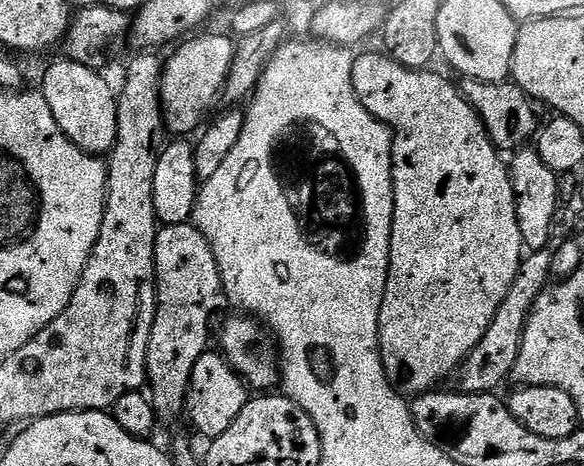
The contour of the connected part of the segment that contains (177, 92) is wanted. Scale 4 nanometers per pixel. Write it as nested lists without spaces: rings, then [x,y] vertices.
[[[229,33],[201,34],[194,36],[199,38],[186,40],[191,42],[183,41],[183,46],[170,59],[166,58],[162,67],[162,117],[165,129],[169,133],[171,130],[174,136],[190,136],[186,134],[192,133],[194,129],[197,131],[207,121],[206,113],[213,108],[214,102],[216,106],[219,101],[232,68],[235,39]]]

